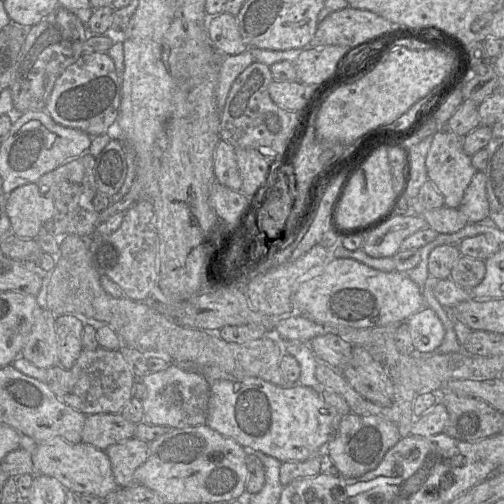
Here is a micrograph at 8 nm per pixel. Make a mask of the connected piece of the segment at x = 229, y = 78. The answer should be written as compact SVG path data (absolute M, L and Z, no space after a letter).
M250 50L237 55L223 55L218 85L216 88L216 101L221 115L229 90L237 76L255 61Z

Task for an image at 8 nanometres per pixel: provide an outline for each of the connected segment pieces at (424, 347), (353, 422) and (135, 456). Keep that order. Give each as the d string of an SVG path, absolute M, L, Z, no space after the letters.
M423 307L414 313L406 324L414 347L419 352L434 352L444 339L445 328L437 314L429 307Z
M348 413L341 418L324 452L332 459L342 477L359 477L375 469L387 451L400 439L398 427L393 422L376 415Z
M133 437L113 444L105 450L119 487L127 488L136 485L134 472L146 461L148 444Z

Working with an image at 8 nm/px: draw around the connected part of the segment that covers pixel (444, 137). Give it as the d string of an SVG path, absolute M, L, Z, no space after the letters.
M446 128L434 135L425 166L428 179L444 197L445 206L458 208L476 169L463 150L463 138Z

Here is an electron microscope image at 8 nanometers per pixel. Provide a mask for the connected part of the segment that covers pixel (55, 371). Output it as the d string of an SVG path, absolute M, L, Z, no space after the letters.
M102 347L83 350L70 369L56 365L48 368L46 372L46 384L57 398L85 415L120 413L133 397L132 388L135 381L136 378L121 352Z

